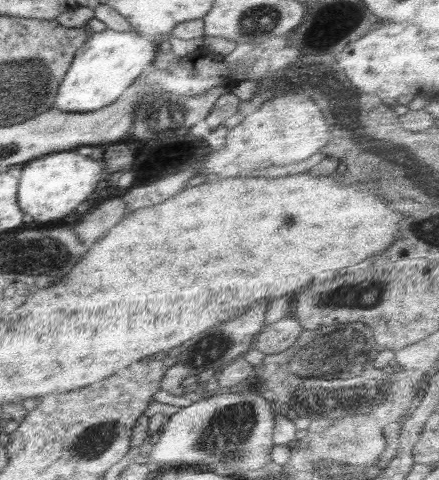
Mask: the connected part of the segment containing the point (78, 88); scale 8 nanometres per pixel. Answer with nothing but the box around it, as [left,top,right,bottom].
[53,28,157,112]

